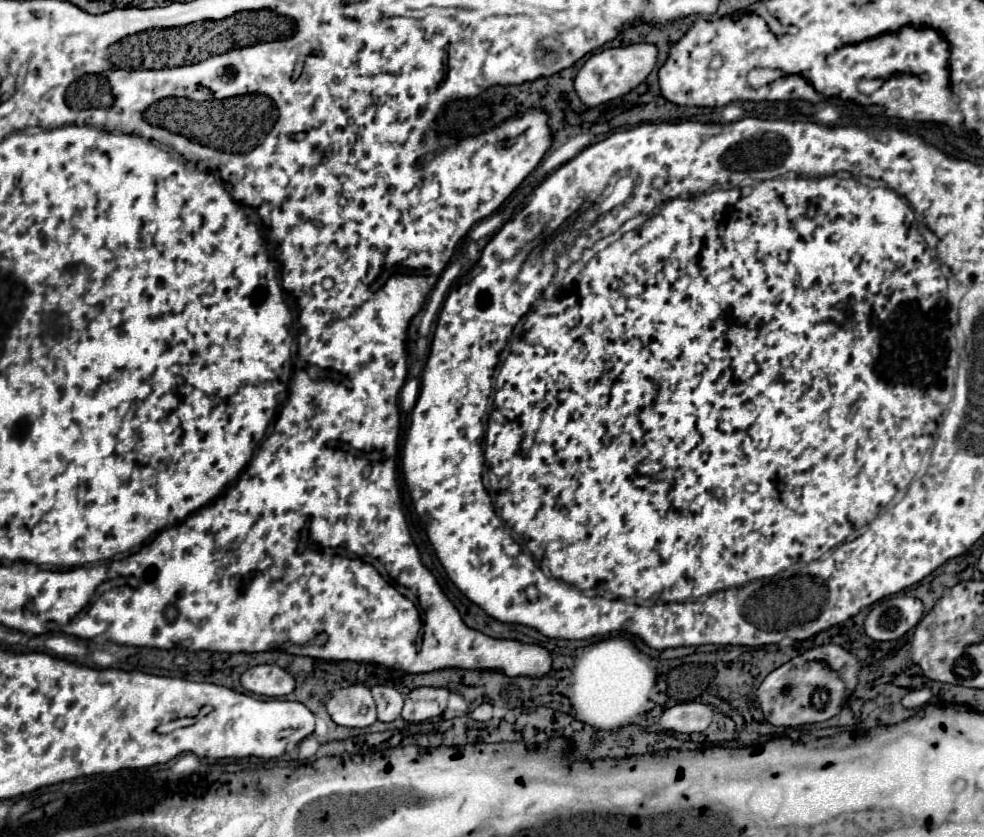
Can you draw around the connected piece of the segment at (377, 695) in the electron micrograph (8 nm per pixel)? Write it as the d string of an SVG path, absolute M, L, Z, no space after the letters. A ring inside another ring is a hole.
M379 685L379 687L373 687L371 693L373 693L373 699L377 703L377 719L379 721L389 723L389 721L395 721L401 715L405 699L397 689Z

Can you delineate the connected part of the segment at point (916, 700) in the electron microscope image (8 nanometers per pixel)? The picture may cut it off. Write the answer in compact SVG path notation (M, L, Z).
M925 687L925 689L919 689L919 691L907 693L901 703L903 703L903 707L907 707L907 709L919 709L919 707L927 705L929 699L931 699L931 691Z

